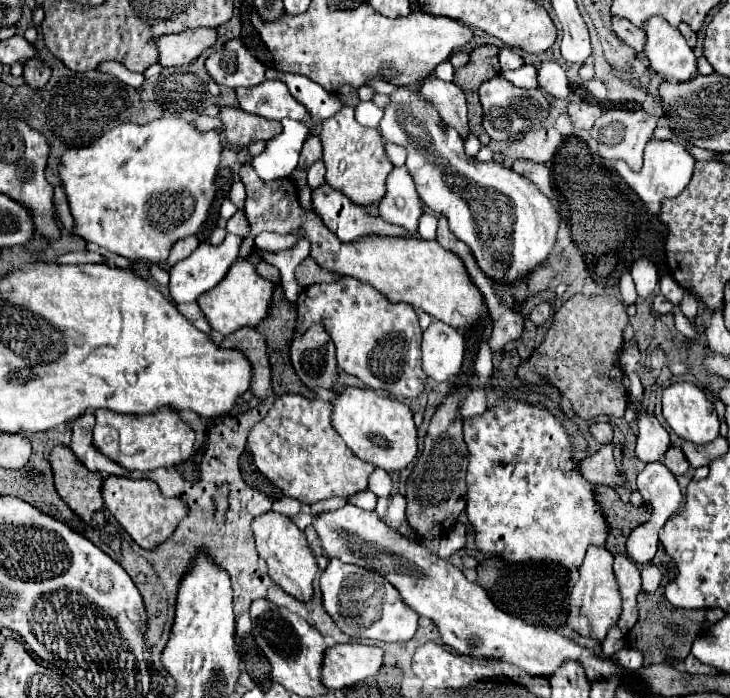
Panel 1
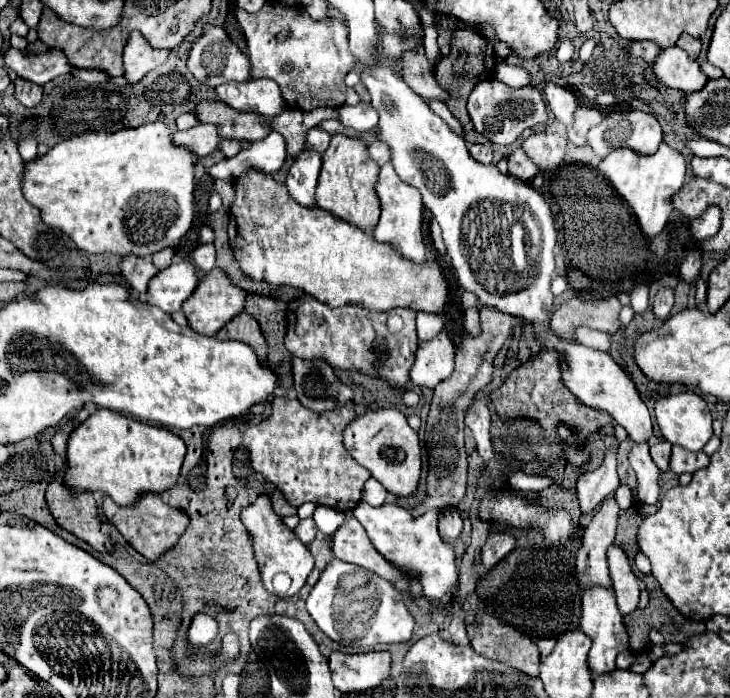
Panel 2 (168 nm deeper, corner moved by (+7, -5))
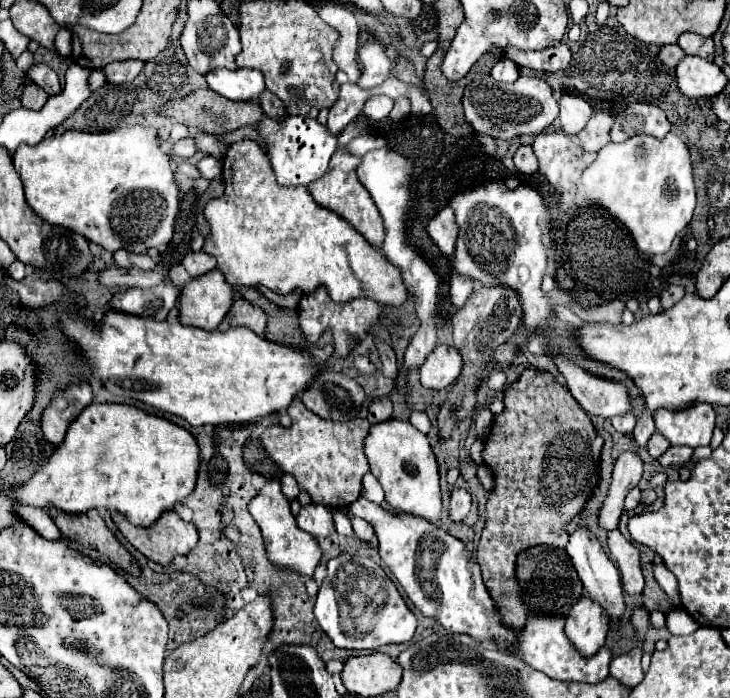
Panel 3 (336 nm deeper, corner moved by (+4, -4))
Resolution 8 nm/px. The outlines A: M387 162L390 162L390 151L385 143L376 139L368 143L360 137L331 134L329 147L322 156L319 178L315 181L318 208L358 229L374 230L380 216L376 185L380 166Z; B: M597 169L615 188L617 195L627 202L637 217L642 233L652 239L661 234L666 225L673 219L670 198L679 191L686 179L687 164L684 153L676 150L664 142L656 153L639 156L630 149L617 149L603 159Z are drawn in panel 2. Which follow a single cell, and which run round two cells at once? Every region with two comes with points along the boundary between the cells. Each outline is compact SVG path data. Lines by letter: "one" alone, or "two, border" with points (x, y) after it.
A: two, border (369, 143), (367, 145), (368, 154), (380, 165)
B: one

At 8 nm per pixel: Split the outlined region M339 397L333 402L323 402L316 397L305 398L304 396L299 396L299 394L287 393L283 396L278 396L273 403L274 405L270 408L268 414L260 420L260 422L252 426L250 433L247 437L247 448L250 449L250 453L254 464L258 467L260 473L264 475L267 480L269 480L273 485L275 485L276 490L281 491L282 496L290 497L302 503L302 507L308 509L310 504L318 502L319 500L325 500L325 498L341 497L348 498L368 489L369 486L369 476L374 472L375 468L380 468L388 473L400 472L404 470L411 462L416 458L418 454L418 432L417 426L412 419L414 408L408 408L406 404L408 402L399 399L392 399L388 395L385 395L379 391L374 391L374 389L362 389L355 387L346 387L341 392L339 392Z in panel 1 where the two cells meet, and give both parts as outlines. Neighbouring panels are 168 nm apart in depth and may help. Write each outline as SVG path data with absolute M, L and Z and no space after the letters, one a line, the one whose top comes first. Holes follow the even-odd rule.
M346 387L339 392L339 397L333 404L333 428L342 437L342 441L352 450L355 456L360 460L374 465L388 473L400 472L404 470L416 458L418 454L418 432L417 426L412 419L414 408L408 408L408 402L399 399L392 399L374 389L362 389L355 387Z
M287 393L278 396L273 404L268 414L252 426L247 437L247 448L250 449L259 472L275 485L276 490L281 491L282 496L298 500L302 507L308 509L310 504L319 500L332 497L348 498L368 489L369 476L374 472L375 466L355 456L334 430L332 402Z

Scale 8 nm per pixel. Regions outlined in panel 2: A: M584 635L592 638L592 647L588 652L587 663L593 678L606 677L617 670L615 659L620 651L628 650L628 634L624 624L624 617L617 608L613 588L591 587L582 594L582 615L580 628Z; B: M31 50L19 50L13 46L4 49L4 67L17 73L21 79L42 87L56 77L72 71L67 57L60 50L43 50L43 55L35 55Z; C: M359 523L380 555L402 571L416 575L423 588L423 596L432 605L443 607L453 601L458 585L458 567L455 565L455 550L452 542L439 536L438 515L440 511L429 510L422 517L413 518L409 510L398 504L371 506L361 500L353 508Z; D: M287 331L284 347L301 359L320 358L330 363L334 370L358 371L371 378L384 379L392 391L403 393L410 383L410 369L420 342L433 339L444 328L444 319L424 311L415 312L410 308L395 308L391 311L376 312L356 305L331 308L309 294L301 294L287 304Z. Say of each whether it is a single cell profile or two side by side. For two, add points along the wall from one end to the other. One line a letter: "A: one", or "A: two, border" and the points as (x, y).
A: one
B: one
C: one
D: two, border (416, 312), (415, 331), (416, 337), (420, 341)

